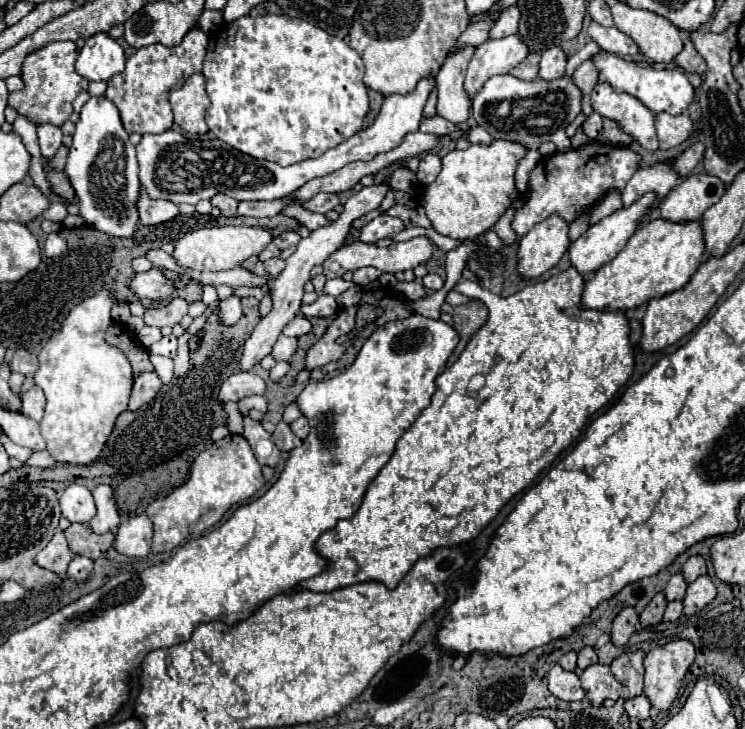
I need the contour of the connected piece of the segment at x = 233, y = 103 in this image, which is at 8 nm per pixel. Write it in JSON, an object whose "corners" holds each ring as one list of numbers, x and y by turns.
{"corners":[[266,13,222,23,210,33,202,75,210,99,206,111,208,129,220,141,244,155,274,161,282,167,316,159,322,151,344,143,362,129,368,113,368,87,362,83,364,63,360,55,344,39,322,31,304,19]]}

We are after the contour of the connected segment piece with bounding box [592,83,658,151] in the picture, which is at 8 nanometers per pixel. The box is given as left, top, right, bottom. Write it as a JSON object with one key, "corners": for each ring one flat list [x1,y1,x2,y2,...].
{"corners":[[598,83,592,91,592,107,602,117,614,119,644,149,658,151,654,115,638,99,628,93,614,93,610,85]]}

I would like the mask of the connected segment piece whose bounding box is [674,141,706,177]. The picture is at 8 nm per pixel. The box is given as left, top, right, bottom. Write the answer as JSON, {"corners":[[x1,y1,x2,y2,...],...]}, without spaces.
{"corners":[[700,141,692,143,688,149,684,149,684,151,676,157,674,169,676,169,682,177,688,177,688,173,690,173,690,171,698,165,698,161,704,157,704,149,706,149,704,143,700,143]]}

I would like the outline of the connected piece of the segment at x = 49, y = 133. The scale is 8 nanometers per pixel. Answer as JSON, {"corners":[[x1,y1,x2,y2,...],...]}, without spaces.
{"corners":[[50,123,36,125,36,129,38,129,42,157,50,159,56,153,56,149,62,145,62,129,56,127,56,125,50,125]]}

